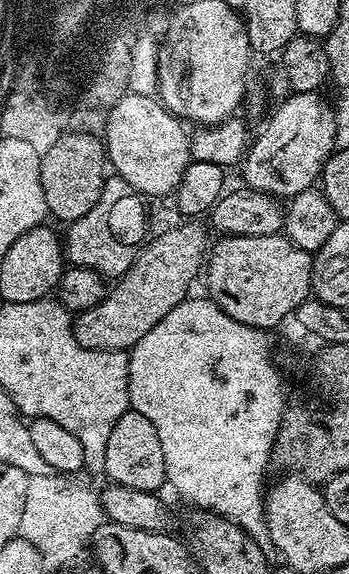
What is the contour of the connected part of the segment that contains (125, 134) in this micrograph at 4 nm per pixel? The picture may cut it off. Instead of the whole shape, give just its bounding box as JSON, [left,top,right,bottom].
[103,92,193,198]

